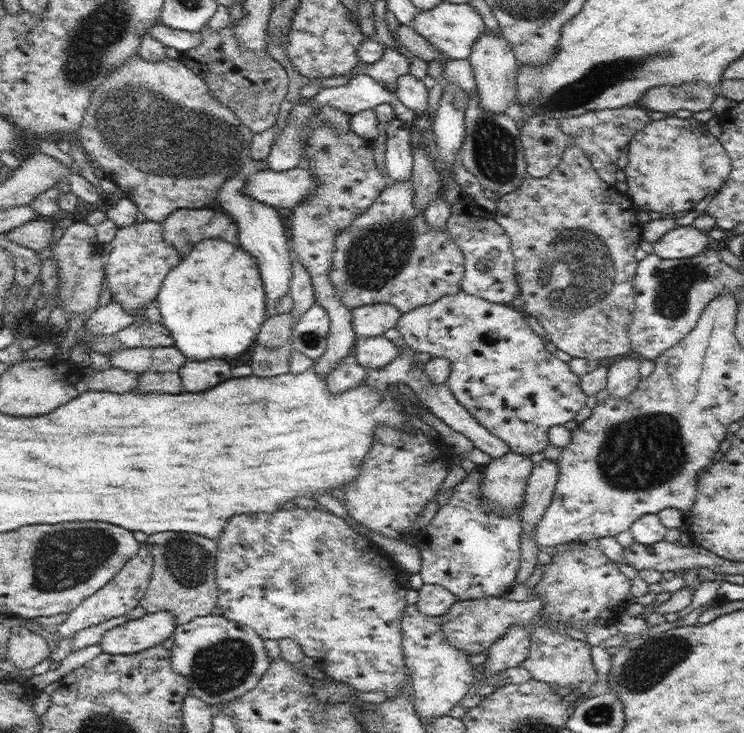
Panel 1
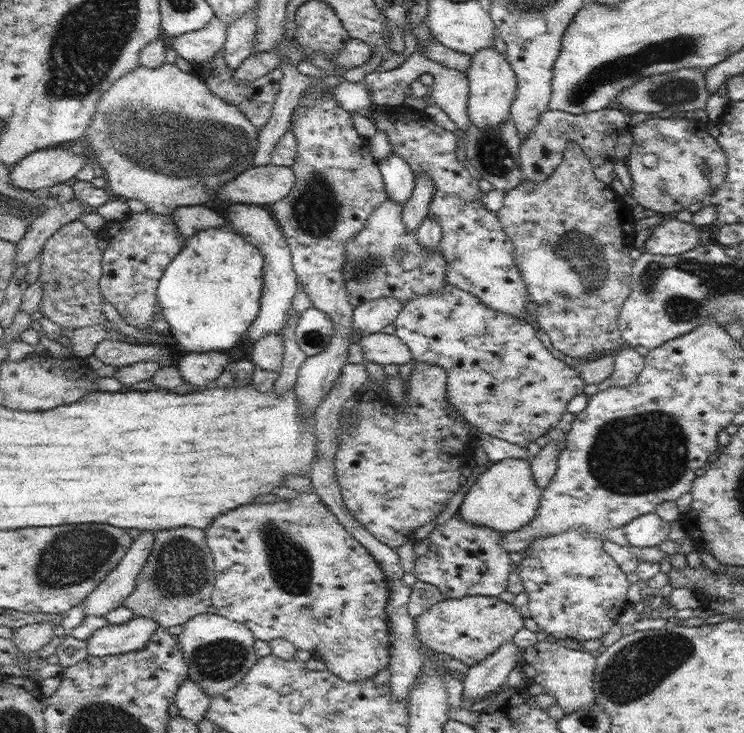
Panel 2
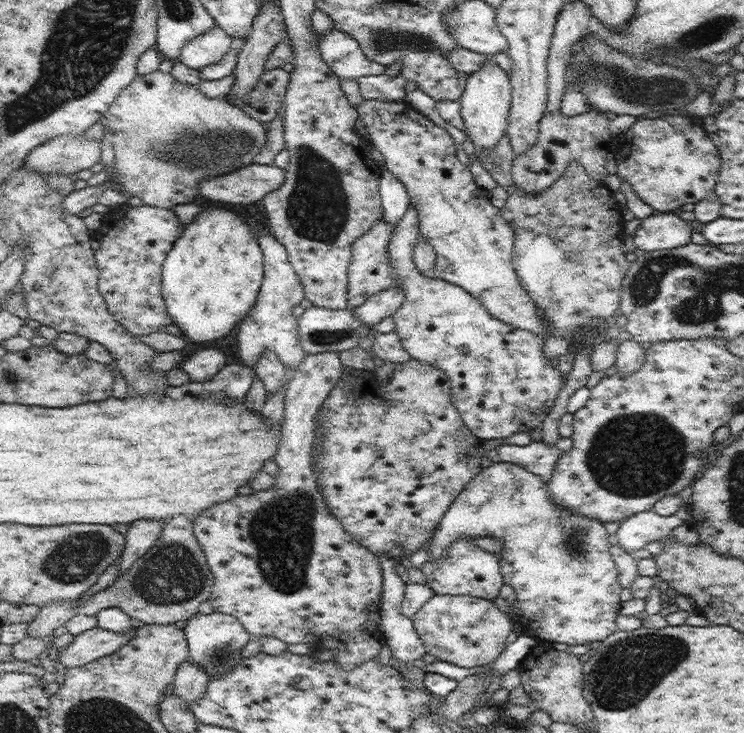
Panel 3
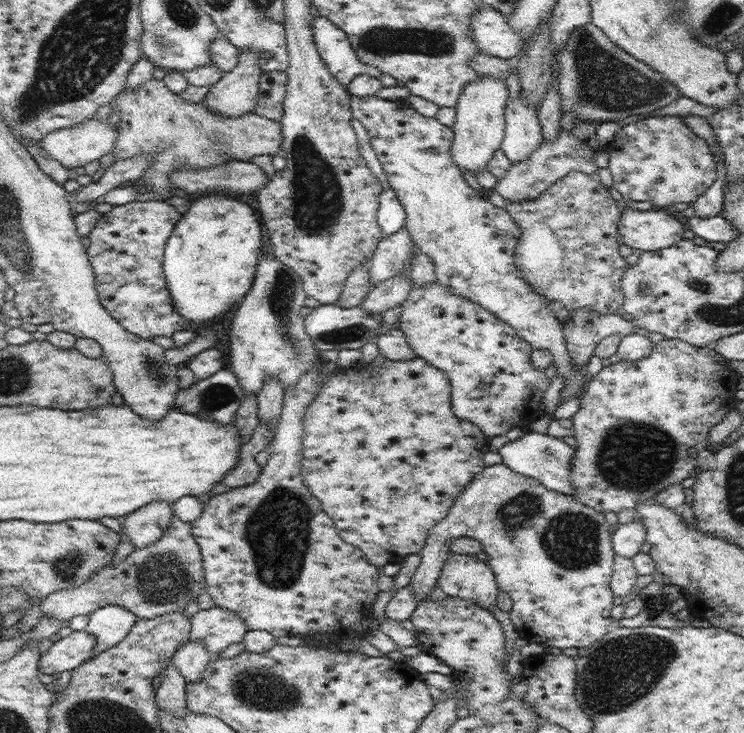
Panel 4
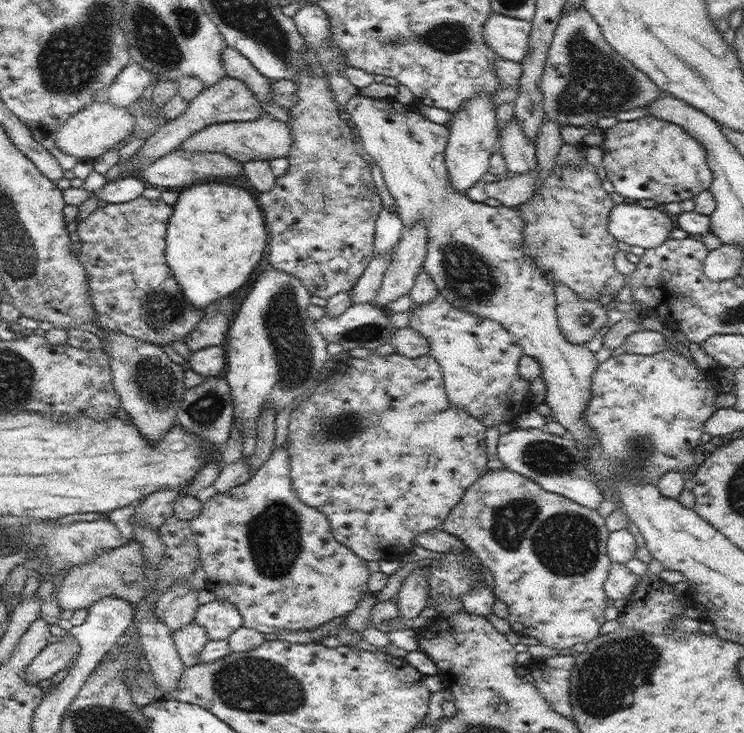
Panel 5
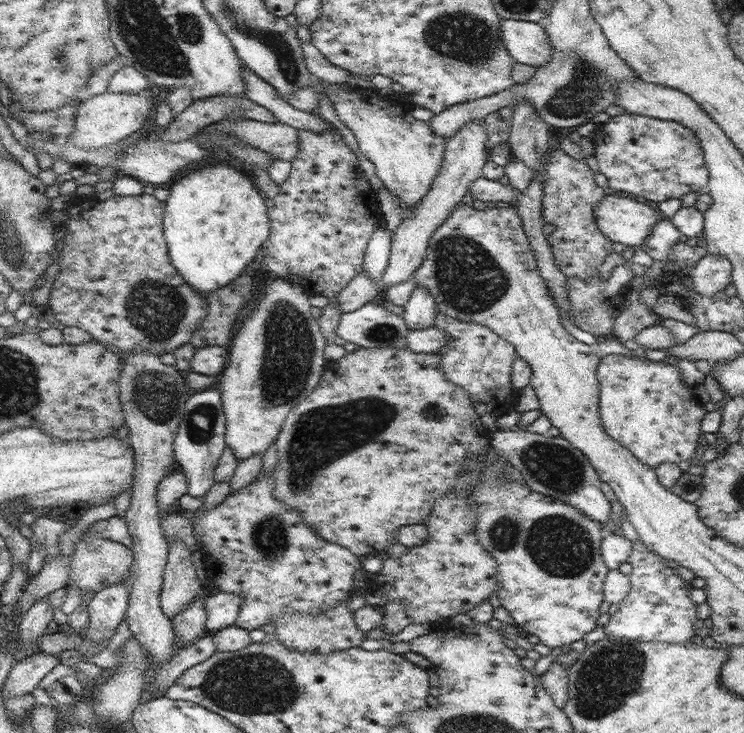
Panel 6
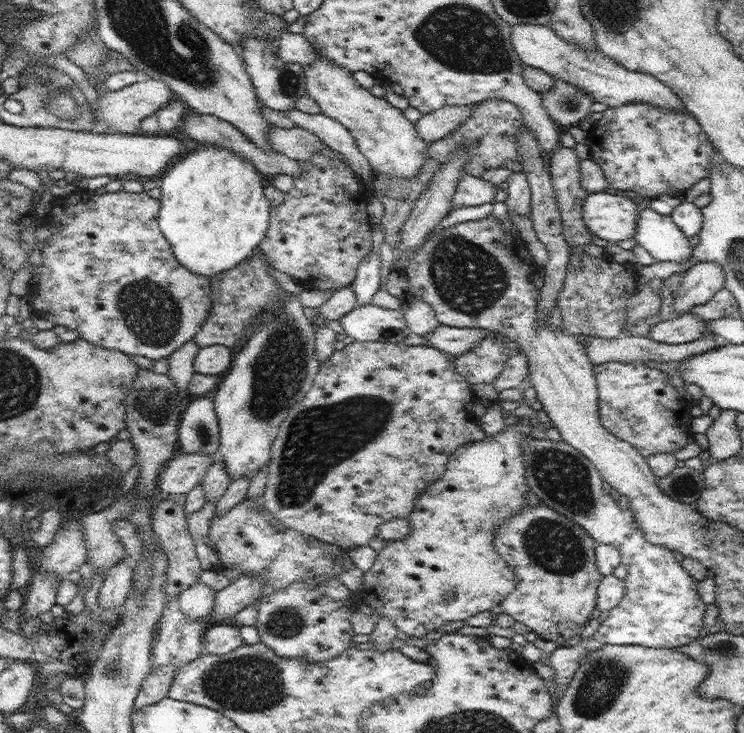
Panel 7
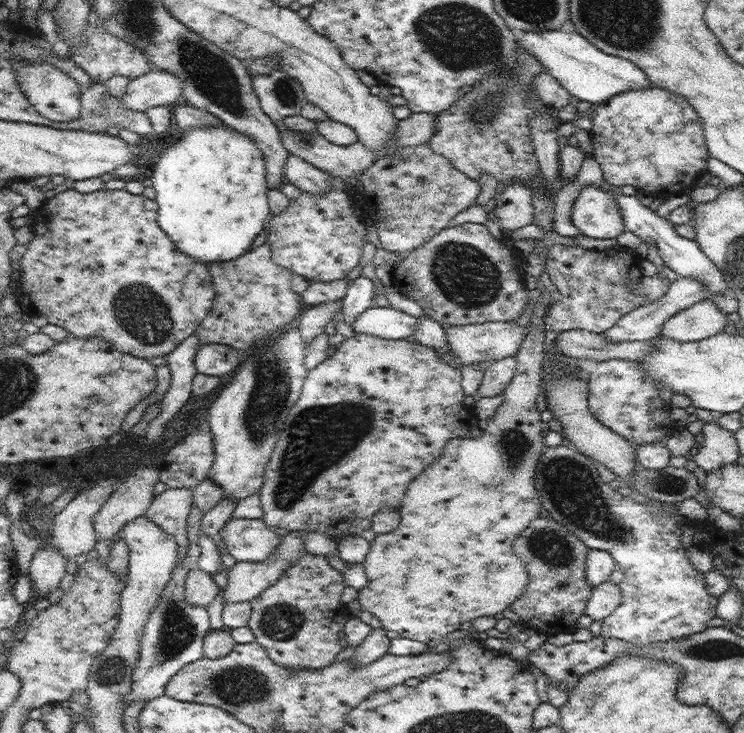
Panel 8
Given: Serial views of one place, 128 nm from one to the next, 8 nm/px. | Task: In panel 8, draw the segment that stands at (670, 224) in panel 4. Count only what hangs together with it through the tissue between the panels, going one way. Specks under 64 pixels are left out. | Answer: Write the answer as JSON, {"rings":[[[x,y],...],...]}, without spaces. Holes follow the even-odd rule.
{"rings":[[[587,186],[571,207],[576,228],[592,238],[616,238],[625,231],[621,208],[608,189]]]}

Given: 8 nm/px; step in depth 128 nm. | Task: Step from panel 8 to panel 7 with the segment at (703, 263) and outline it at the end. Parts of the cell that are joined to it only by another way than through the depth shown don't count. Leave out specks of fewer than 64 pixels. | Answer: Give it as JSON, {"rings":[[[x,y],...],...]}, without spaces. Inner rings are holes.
{"rings":[[[650,207],[639,209],[635,239],[657,262],[694,265],[689,262],[693,247],[671,216],[662,216]]]}

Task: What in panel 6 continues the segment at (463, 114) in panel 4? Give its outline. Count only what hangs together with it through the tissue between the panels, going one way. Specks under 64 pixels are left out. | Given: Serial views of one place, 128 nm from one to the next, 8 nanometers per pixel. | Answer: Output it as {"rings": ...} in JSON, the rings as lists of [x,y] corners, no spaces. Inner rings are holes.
{"rings":[[[476,119],[465,124],[447,139],[442,167],[434,177],[428,194],[415,206],[410,206],[410,209],[406,210],[399,227],[393,232],[391,255],[383,272],[383,288],[402,284],[402,282],[414,278],[413,273],[425,259],[433,232],[460,204],[462,197],[468,193],[472,181],[483,176],[484,165],[490,159],[489,154],[486,154],[486,147],[487,134],[484,119]]]}

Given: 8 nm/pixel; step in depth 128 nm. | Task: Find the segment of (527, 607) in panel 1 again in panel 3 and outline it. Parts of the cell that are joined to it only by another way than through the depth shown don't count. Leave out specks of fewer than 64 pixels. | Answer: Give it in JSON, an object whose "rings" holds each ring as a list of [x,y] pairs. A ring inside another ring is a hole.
{"rings":[[[434,595],[414,616],[413,625],[428,654],[442,661],[466,668],[488,669],[491,662],[507,647],[506,639],[515,624],[514,617],[502,610],[493,600],[468,595]]]}

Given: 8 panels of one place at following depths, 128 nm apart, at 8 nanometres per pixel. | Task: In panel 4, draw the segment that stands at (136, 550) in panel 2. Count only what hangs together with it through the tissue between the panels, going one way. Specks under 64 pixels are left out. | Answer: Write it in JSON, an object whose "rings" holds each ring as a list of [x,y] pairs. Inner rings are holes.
{"rings":[[[152,502],[122,520],[123,532],[136,549],[142,549],[162,538],[173,517],[173,506],[170,508],[166,502]]]}

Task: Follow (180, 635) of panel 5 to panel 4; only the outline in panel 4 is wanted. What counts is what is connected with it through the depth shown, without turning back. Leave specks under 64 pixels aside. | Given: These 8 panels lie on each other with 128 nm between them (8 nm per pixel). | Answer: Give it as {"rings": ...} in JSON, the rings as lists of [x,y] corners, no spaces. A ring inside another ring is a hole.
{"rings":[[[188,640],[188,643],[176,649],[172,657],[174,666],[185,678],[185,682],[200,682],[206,665],[213,659],[203,644],[202,641]]]}

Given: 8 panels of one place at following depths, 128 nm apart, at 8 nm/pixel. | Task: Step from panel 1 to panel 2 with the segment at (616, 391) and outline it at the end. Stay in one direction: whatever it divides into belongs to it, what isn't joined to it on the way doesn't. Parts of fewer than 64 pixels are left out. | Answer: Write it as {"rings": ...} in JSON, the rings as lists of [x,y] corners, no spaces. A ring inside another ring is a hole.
{"rings":[[[625,344],[614,352],[614,368],[611,380],[616,386],[628,386],[642,372],[645,363],[644,352]]]}

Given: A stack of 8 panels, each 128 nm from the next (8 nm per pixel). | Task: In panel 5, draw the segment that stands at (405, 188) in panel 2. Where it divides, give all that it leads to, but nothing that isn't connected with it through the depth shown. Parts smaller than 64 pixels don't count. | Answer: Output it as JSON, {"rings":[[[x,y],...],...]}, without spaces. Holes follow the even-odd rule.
{"rings":[[[382,207],[375,224],[374,246],[376,255],[392,252],[400,240],[405,226],[398,212]]]}

